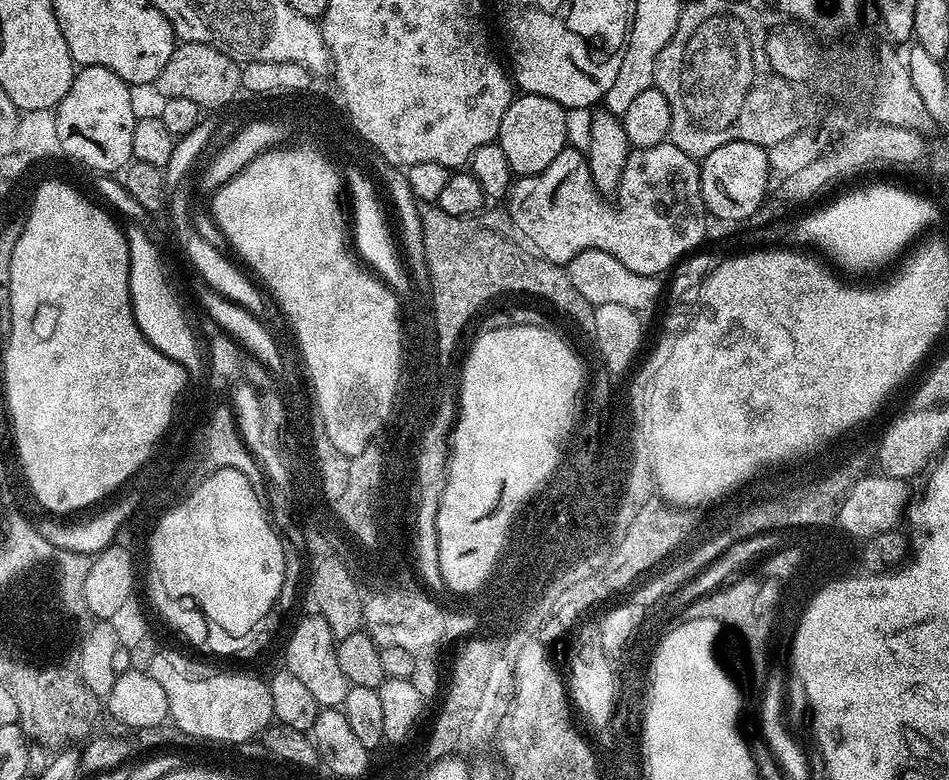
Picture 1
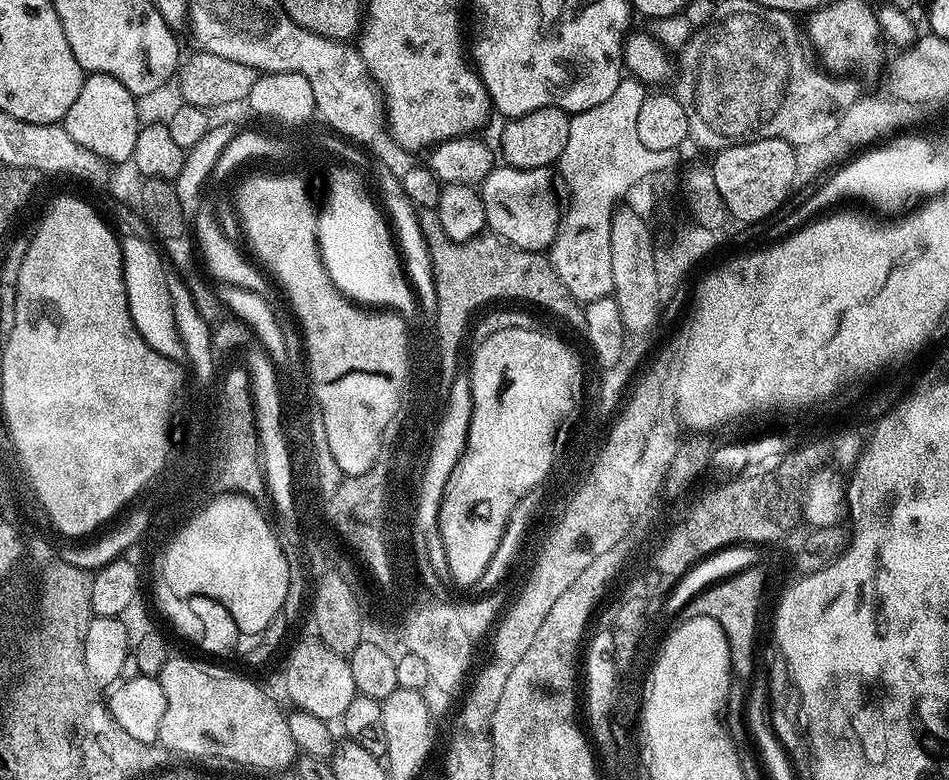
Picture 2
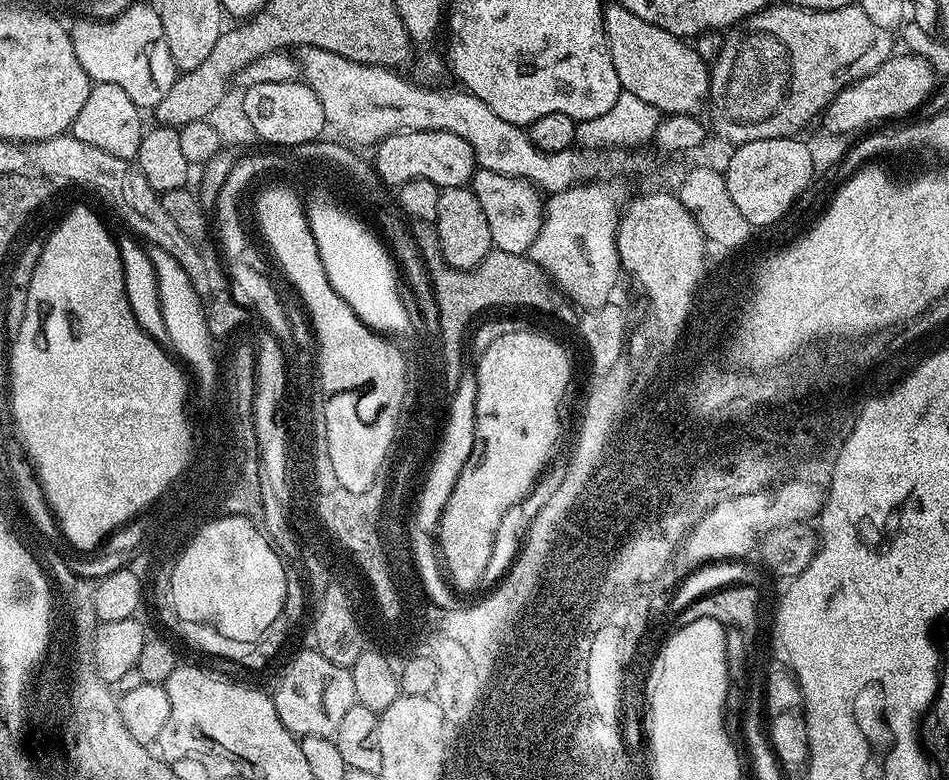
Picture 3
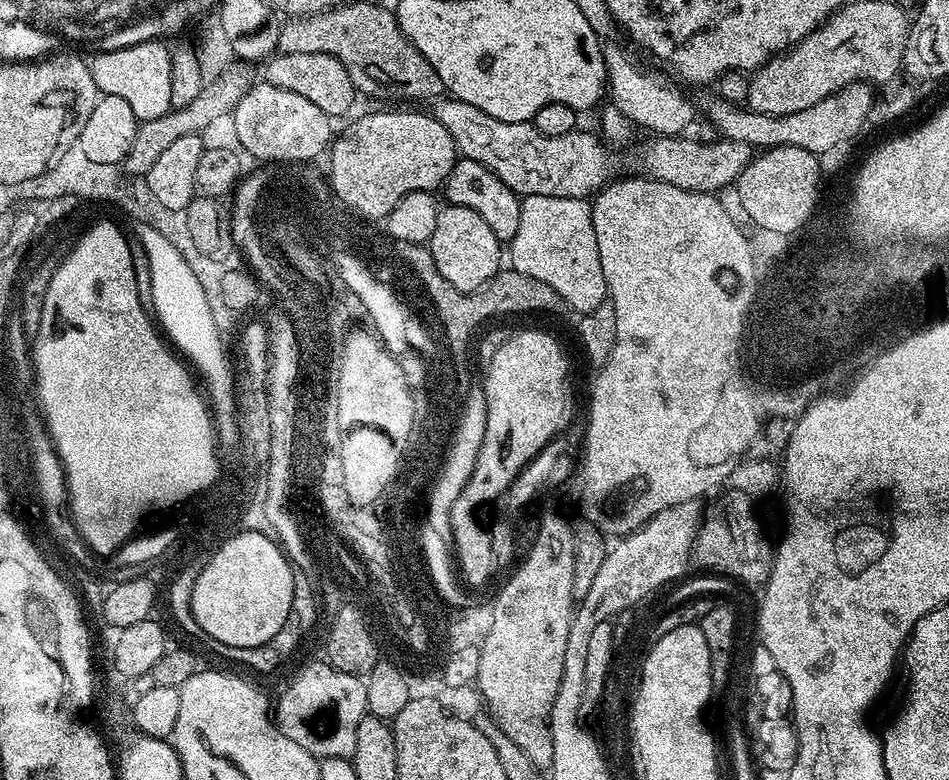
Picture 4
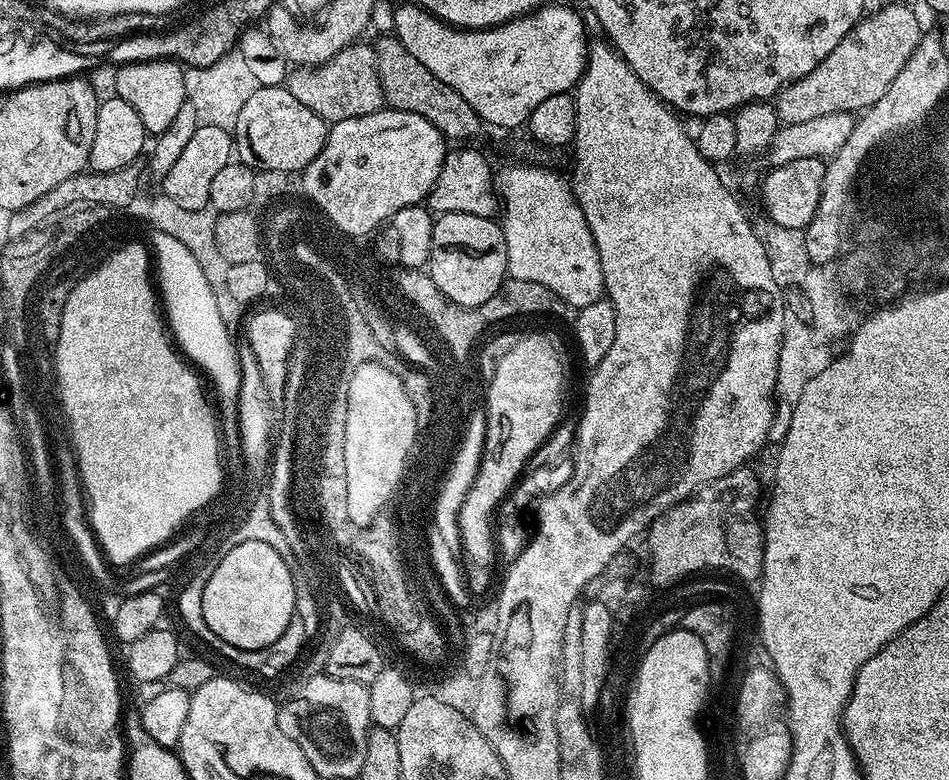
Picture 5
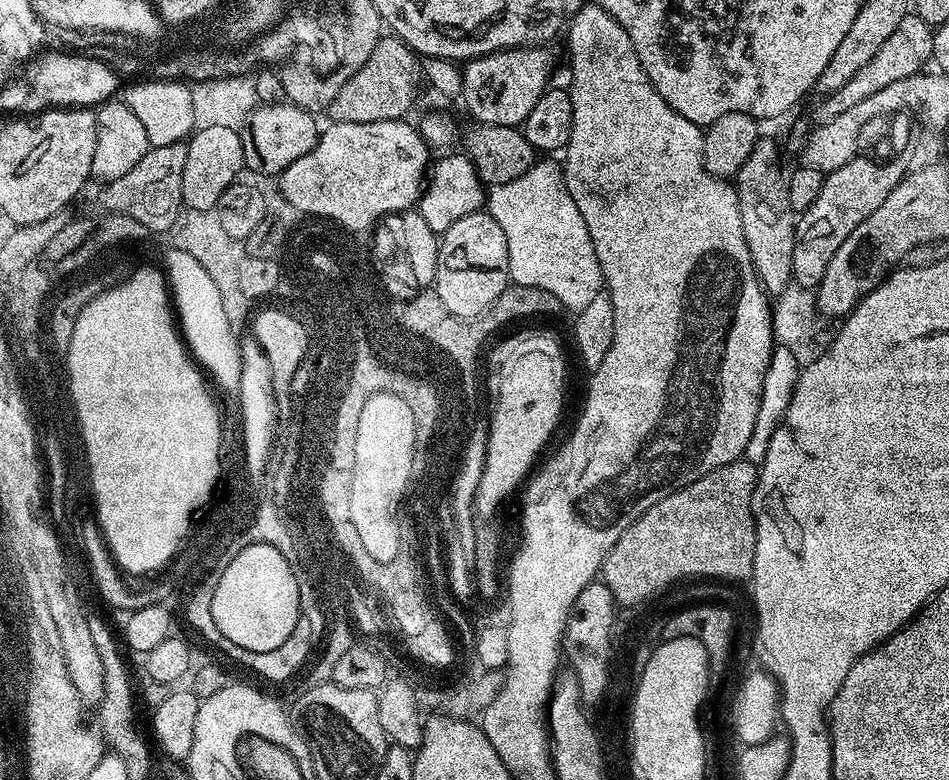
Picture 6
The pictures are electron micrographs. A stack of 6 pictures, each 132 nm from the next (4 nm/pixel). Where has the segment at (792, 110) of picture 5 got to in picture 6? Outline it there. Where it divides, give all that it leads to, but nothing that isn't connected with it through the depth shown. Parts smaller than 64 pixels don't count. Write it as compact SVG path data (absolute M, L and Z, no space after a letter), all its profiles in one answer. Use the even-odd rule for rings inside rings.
M909 14L898 26L898 30L894 30L894 34L886 38L882 50L878 50L878 54L874 54L874 58L870 58L870 62L866 62L866 66L862 66L862 70L858 70L858 74L854 74L854 78L850 78L846 86L842 86L842 90L819 101L821 117L824 120L833 120L835 116L842 114L842 110L850 110L850 106L858 106L862 98L870 98L870 94L878 94L878 90L886 90L890 82L898 82L902 78L917 75L923 69L920 67L932 60L933 31L933 25L927 24L921 16Z

